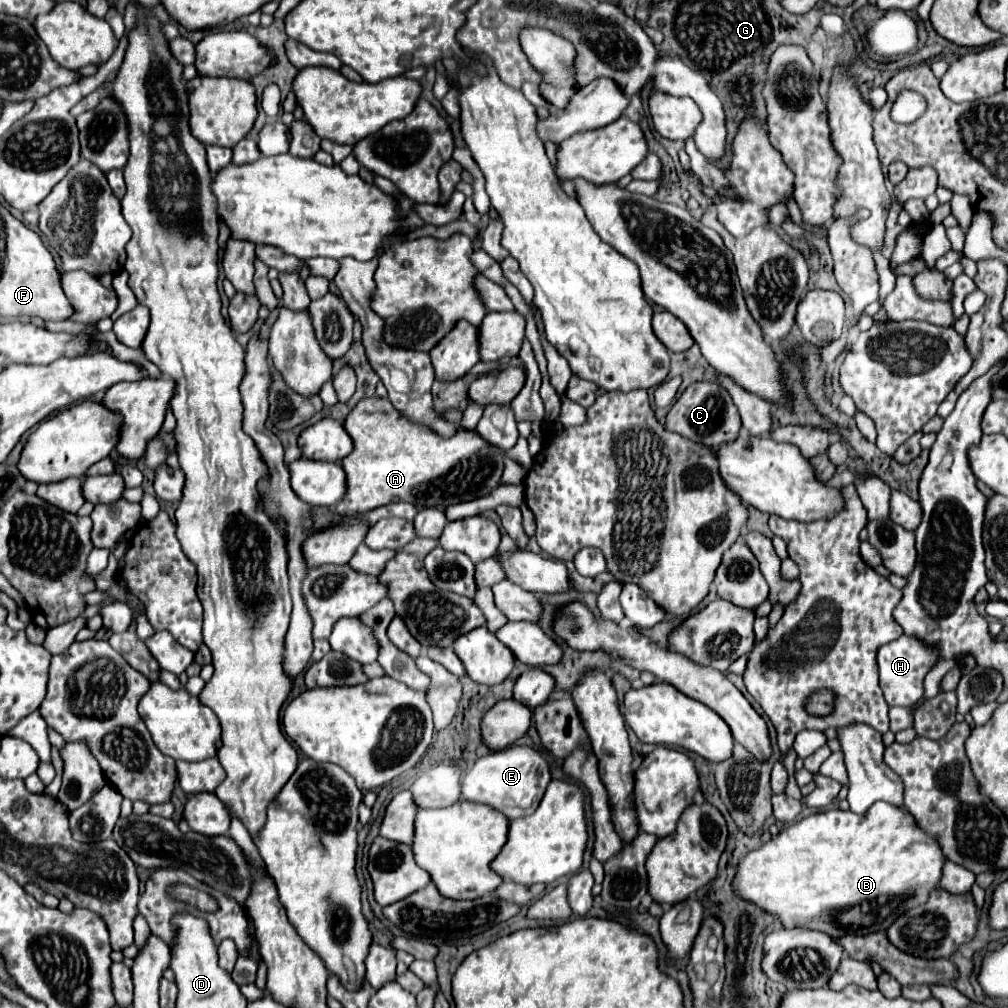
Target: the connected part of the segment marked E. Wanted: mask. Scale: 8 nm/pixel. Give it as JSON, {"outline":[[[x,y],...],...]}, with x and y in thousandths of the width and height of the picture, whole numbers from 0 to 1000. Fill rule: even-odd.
{"outline":[[[506,740],[474,752],[472,758],[462,764],[458,772],[458,790],[466,796],[492,800],[492,804],[500,806],[504,812],[518,812],[534,802],[546,774],[546,760],[534,744],[528,740]]]}

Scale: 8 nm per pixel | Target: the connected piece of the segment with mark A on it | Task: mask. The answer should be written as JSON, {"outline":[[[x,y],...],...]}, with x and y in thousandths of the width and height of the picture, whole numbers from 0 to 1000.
{"outline":[[[385,395],[357,397],[341,419],[351,437],[351,446],[339,456],[345,488],[333,508],[365,508],[397,496],[417,502],[446,502],[486,490],[496,482],[500,448],[484,440],[476,431],[458,425],[456,419],[458,407],[450,407],[452,431],[440,435],[427,423],[403,415]]]}

